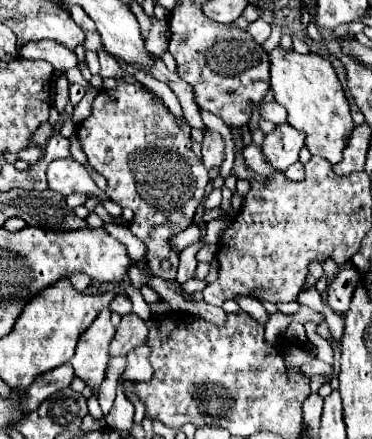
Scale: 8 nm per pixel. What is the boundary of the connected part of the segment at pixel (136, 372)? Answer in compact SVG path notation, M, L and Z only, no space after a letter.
M139 345L131 353L127 353L127 369L121 375L121 381L149 381L153 375L153 367L149 363L149 347Z

